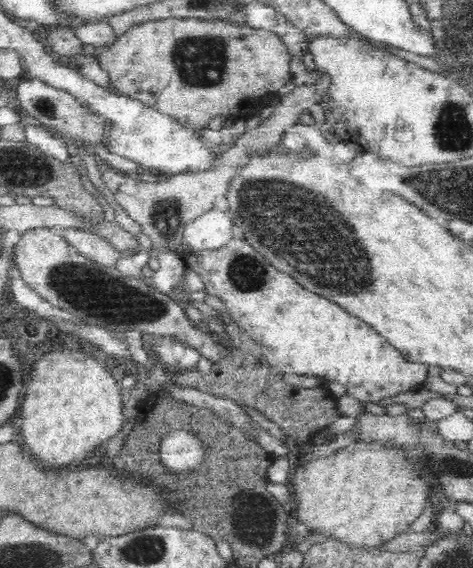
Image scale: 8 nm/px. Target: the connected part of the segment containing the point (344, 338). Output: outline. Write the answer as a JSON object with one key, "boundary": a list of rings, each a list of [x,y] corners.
{"boundary":[[[233,238],[223,248],[196,251],[185,259],[186,265],[201,277],[206,292],[220,298],[233,322],[242,328],[246,336],[261,345],[266,365],[276,367],[281,373],[324,378],[326,383],[339,382],[347,388],[348,394],[335,401],[339,417],[356,418],[363,409],[358,400],[377,402],[381,398],[415,391],[425,384],[428,377],[427,364],[405,360],[365,321],[357,320],[356,316],[351,316],[331,300],[301,288],[291,276],[285,276],[275,266],[271,266],[247,239]]]}

